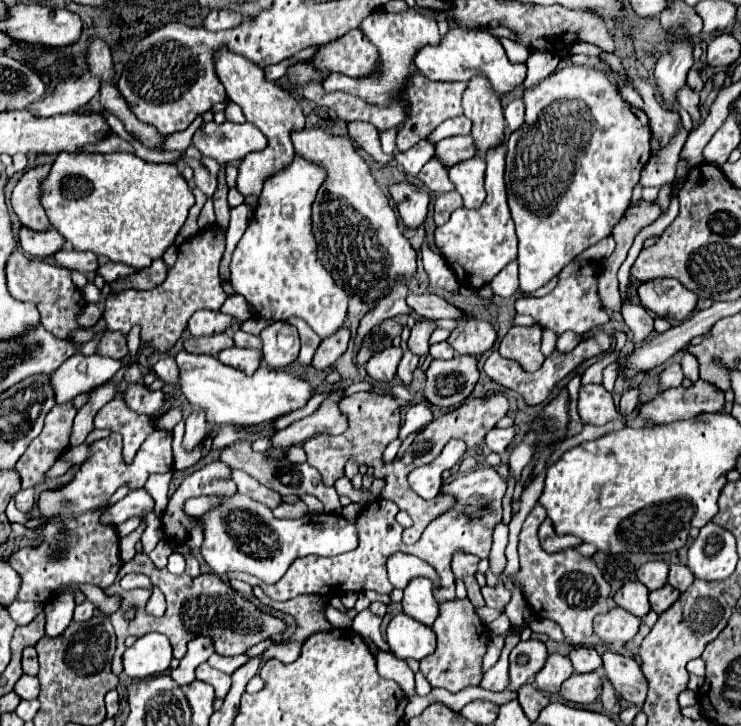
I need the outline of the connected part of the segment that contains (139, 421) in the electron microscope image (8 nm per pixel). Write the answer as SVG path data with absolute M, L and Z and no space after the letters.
M120 395L98 411L98 415L94 419L94 427L110 429L124 437L124 461L128 461L128 463L132 463L142 441L154 431L148 417L128 409Z

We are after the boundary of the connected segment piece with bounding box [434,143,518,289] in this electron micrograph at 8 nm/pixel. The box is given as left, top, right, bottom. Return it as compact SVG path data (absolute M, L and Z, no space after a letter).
M498 145L488 149L486 153L486 201L480 209L458 209L452 213L450 221L436 229L436 245L442 251L442 257L450 263L458 281L470 289L480 289L488 285L512 259L516 259L518 239L514 233L514 223L510 217L508 201L506 201L506 183L504 183L504 167L506 167L506 145Z

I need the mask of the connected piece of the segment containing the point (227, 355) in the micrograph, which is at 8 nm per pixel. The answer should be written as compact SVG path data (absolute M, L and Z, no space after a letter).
M230 347L230 349L220 351L218 361L224 363L224 365L228 365L228 367L240 369L244 373L254 373L260 367L260 363L262 363L262 351L260 349Z

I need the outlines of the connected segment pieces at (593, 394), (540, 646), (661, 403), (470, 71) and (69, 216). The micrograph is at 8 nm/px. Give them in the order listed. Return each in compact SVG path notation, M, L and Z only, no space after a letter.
M602 385L580 387L578 413L584 425L604 425L608 421L620 421L622 425L626 425L626 417L616 411L612 395Z
M536 639L520 641L510 651L510 691L518 691L524 683L528 683L544 665L548 653L546 645Z
M696 381L688 389L662 391L654 401L640 407L640 417L652 423L674 423L702 413L718 413L724 407L724 391L706 381Z
M452 27L438 45L424 45L420 53L414 55L416 69L432 81L468 81L474 75L486 75L492 81L492 87L506 95L526 79L526 65L514 65L508 61L506 51L498 37L490 35L486 29L464 29Z
M62 152L56 157L48 181L44 183L42 205L48 219L52 221L52 227L58 229L72 249L92 251L96 255L108 257L110 261L144 269L154 259L160 259L174 243L188 217L188 209L194 205L194 195L176 165L148 163L130 153L78 153L74 157L72 153Z

